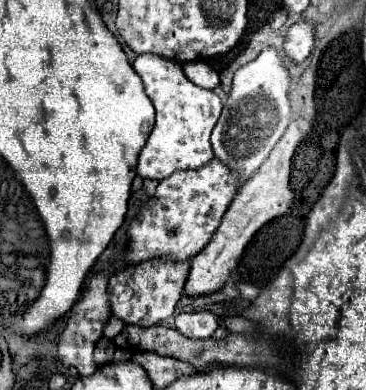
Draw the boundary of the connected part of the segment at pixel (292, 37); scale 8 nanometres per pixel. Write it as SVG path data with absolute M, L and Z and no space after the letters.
M301 21L289 27L285 41L283 41L283 51L289 63L301 63L307 59L315 43L315 27L309 21Z

